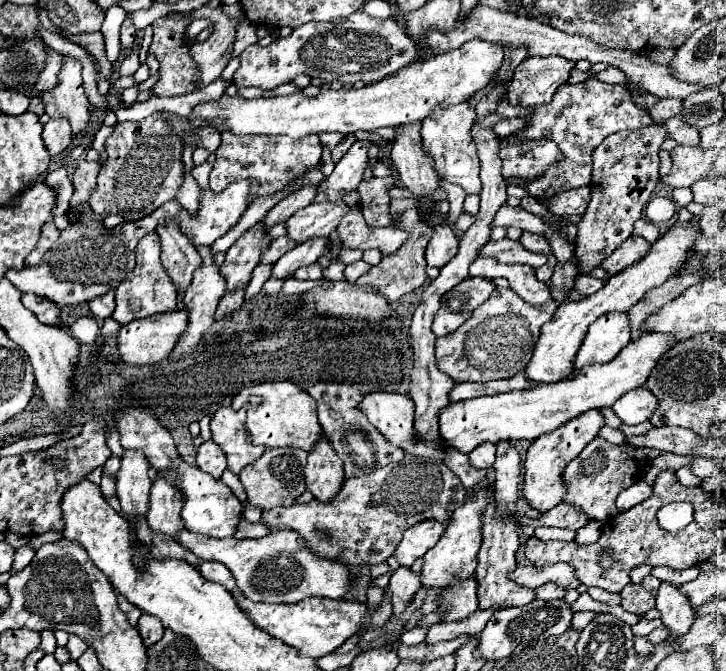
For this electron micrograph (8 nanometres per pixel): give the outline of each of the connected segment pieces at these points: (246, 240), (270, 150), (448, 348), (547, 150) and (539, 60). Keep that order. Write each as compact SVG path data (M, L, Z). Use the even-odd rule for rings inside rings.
M256 223L226 251L226 259L220 267L220 275L224 275L228 291L244 289L250 283L252 271L258 265L262 251L268 247L264 235L266 233Z
M230 131L222 133L222 143L216 151L214 169L210 173L210 187L214 193L222 191L226 185L240 179L254 179L250 199L260 195L272 195L280 191L286 183L302 175L306 169L320 163L322 143L316 135L306 135L292 139L288 135L234 135Z
M496 289L464 325L436 339L438 369L452 377L454 383L490 383L520 373L532 357L540 325L552 319L556 307L556 301L536 307L522 301L512 289Z
M538 139L522 145L508 145L500 149L502 159L502 175L504 177L538 177L546 171L546 167L560 159L560 151L556 143Z
M528 57L514 71L506 89L512 105L542 105L552 99L556 89L564 85L576 63L560 57Z

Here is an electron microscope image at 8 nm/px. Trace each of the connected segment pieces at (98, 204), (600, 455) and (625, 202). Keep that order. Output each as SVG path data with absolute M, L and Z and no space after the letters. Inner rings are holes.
M160 113L142 121L118 123L104 147L106 163L100 163L98 185L90 197L90 207L98 217L120 215L124 221L138 221L176 197L176 191L184 181L184 145L170 133L170 127Z
M596 437L564 469L566 495L564 495L562 503L574 505L582 513L586 513L588 519L606 521L618 513L616 497L620 495L620 491L628 489L636 481L638 473L644 468L644 463L648 463L650 459L654 459L658 455L660 455L660 451L656 451L656 449L630 447L628 443L616 447L616 445Z
M650 123L648 127L634 131L620 131L608 135L594 151L594 169L590 183L590 203L582 221L578 223L576 257L582 273L600 265L620 243L624 243L634 229L634 223L642 217L646 203L654 187L658 185L658 151L664 143L664 123Z

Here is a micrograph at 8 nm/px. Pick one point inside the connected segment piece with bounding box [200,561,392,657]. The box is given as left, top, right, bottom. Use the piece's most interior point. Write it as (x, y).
(316, 626)

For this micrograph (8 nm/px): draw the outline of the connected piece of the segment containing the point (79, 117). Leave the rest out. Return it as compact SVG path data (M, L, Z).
M64 55L58 83L52 91L42 91L40 101L50 117L66 117L72 125L72 135L88 131L88 97L82 85L82 65L76 57Z

